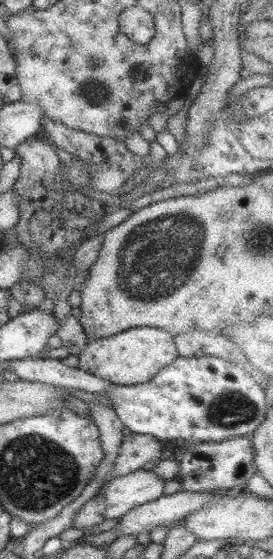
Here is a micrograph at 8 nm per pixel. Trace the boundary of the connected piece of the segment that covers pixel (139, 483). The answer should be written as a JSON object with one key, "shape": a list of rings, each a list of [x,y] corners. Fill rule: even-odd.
{"shape":[[[144,469],[109,480],[99,492],[106,502],[104,520],[121,519],[133,508],[158,500],[164,488],[163,478]]]}

